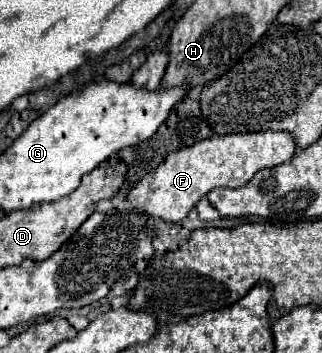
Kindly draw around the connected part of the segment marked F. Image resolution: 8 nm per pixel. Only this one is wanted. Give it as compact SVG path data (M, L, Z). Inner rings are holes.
M239 132L229 136L213 136L189 148L169 152L167 158L153 172L133 184L127 200L133 204L135 210L145 212L153 218L179 222L187 218L191 208L213 188L239 188L247 184L249 178L261 168L289 162L295 150L297 146L291 132Z

